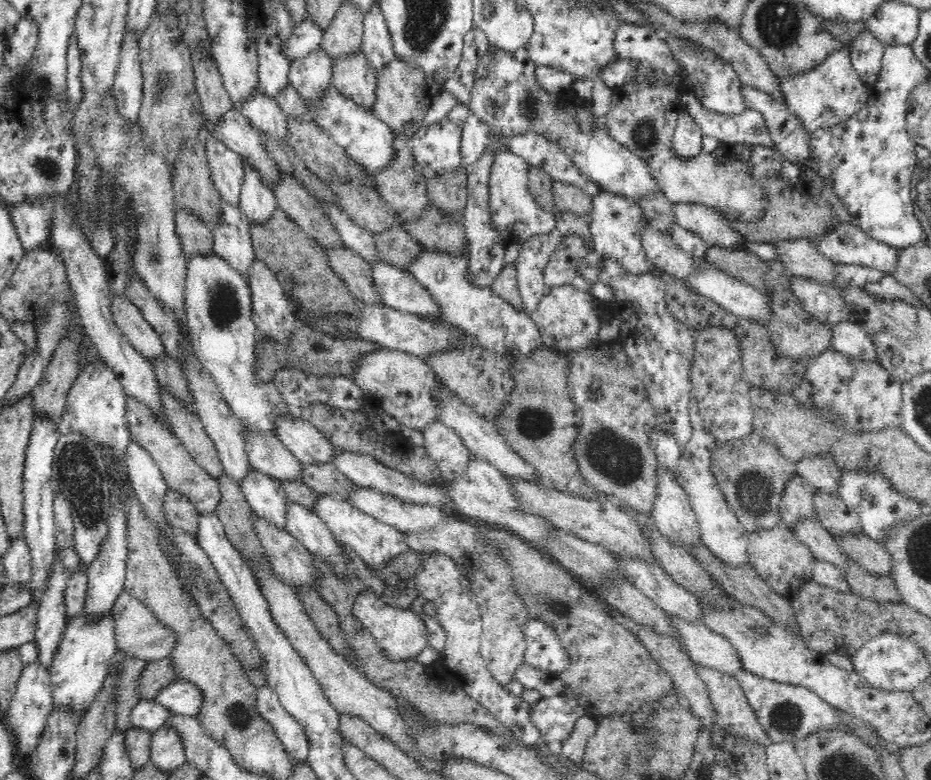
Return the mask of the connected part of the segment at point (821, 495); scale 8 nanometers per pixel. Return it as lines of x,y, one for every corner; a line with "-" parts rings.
816,488
814,508
821,525
835,538
863,532
858,513
850,509
839,495

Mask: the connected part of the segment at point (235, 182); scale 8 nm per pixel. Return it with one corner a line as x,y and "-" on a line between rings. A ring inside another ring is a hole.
214,135
205,138
204,144
214,187
226,203
239,206
245,174
243,159

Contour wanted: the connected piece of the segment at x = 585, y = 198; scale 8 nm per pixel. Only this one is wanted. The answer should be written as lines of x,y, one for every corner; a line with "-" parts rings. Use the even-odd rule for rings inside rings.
554,181
553,196
556,212
572,212
587,217
592,212
592,197
576,186

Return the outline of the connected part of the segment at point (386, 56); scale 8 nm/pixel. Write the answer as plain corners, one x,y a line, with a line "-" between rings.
379,4
372,6
364,15
361,51
374,70
382,70
396,58
392,37

